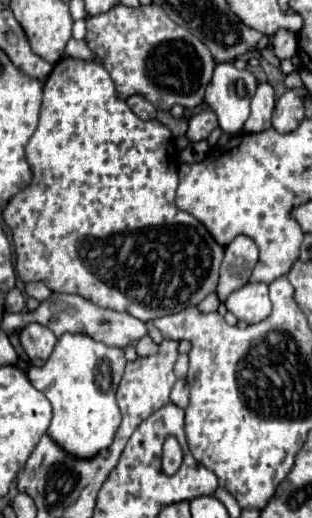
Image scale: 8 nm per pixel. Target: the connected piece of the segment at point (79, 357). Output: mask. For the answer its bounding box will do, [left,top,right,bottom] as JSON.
[28,334,126,460]

